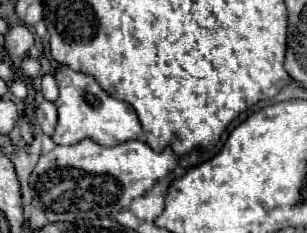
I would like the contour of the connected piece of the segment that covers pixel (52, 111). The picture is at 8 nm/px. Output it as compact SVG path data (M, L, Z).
M43 101L41 105L37 105L35 115L37 115L37 121L39 121L43 133L51 137L53 131L55 131L55 125L57 125L57 107L55 107L55 103Z

